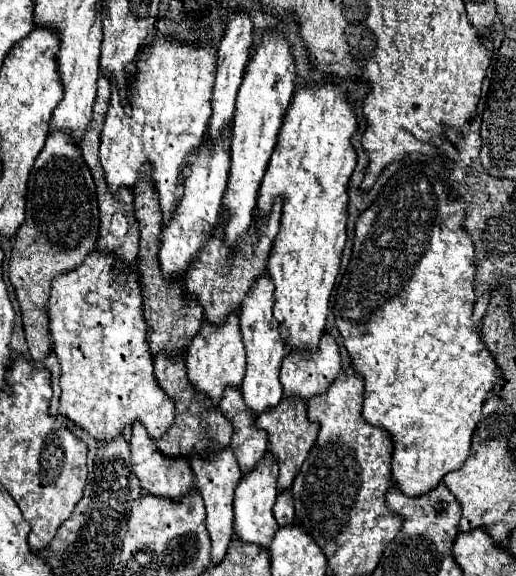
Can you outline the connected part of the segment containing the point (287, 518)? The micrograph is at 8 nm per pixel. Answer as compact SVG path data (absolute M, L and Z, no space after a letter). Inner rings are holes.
M284 491L278 495L278 501L274 505L274 517L282 527L288 527L294 523L294 503L292 503L290 491Z

